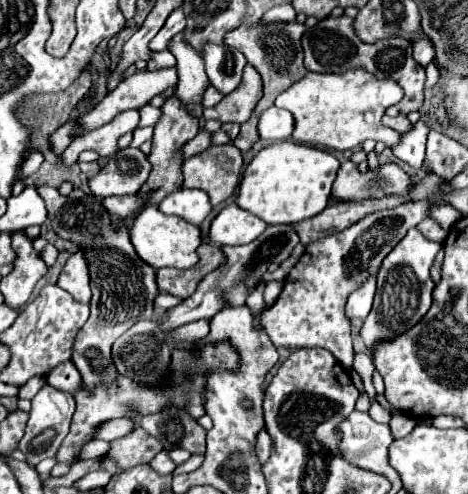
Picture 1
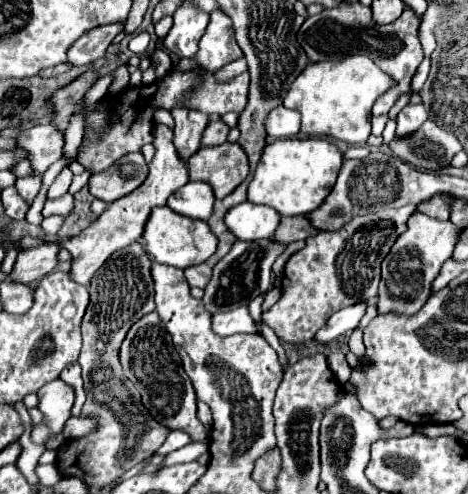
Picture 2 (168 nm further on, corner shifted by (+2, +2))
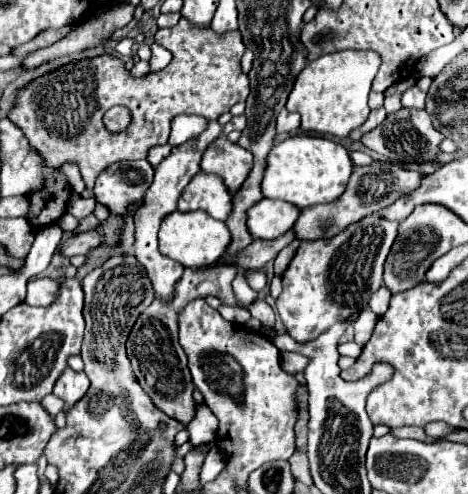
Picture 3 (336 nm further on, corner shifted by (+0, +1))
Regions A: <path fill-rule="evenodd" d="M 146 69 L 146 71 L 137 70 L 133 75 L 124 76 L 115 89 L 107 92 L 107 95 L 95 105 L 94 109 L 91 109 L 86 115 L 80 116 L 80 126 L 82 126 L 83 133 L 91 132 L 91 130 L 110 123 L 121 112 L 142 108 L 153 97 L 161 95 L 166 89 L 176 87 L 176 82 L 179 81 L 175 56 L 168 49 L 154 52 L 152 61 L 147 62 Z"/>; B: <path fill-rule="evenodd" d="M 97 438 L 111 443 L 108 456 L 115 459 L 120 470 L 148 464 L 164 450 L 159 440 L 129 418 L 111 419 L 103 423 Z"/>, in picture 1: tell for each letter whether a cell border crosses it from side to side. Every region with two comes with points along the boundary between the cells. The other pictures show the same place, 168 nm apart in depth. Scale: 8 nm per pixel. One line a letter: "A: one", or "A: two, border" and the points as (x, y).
A: two, border (175, 66), (170, 65), (146, 71)
B: two, border (137, 425), (130, 433), (109, 441)

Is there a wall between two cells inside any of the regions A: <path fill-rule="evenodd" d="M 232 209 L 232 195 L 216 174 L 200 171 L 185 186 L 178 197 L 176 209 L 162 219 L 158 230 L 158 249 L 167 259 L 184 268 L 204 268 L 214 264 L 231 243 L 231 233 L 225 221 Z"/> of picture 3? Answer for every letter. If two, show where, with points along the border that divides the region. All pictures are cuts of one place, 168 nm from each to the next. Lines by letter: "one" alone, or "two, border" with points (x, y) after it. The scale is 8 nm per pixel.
A: two, border (176, 209), (180, 211), (201, 210), (216, 219), (224, 221)

